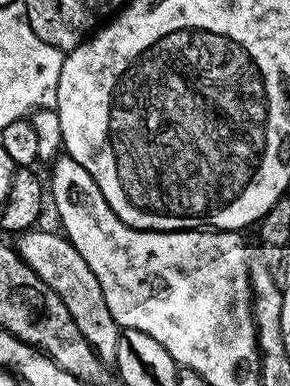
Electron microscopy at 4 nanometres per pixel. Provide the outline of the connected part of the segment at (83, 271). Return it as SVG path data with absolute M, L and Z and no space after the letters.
M32 229L24 231L18 236L17 250L19 255L65 301L65 309L69 309L69 314L73 316L73 321L77 321L77 329L85 333L85 341L97 353L97 357L103 363L108 365L114 364L117 357L117 341L121 330L119 323L109 313L109 305L105 305L105 293L101 293L101 285L97 277L93 277L93 269L85 265L85 257L73 249L73 245L62 235L51 231L39 231Z

